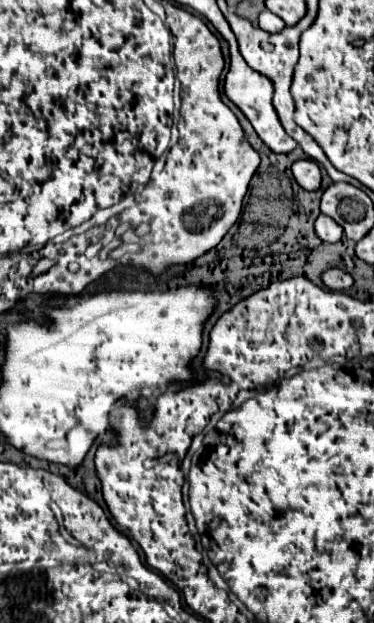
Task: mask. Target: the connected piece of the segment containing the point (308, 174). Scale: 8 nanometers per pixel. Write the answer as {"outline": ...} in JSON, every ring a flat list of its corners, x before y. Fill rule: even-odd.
{"outline":[[310,159,294,161,292,175,302,189,320,189,320,169,314,161,310,161]]}

